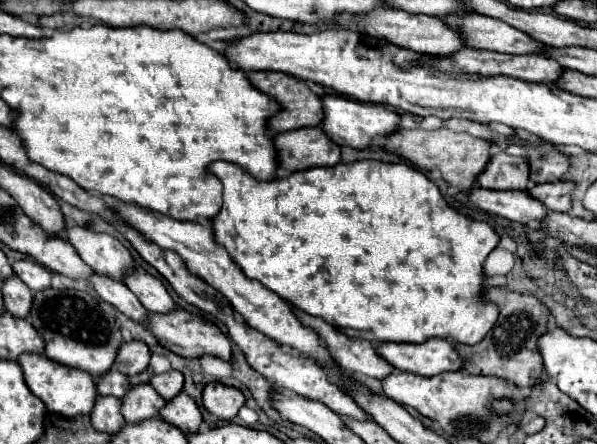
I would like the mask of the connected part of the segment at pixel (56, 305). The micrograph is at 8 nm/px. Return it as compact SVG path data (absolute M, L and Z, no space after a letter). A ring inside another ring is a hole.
M87 285L85 289L45 289L33 295L31 323L45 339L45 355L61 365L87 371L95 377L111 371L123 337L115 317L115 309L97 297L97 291Z

